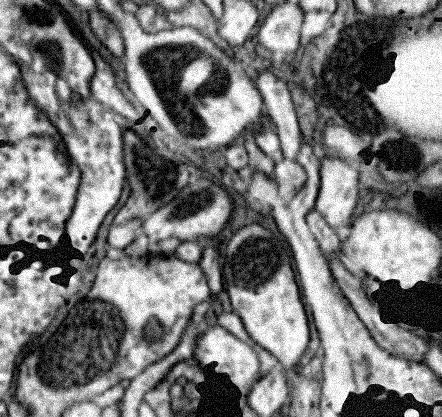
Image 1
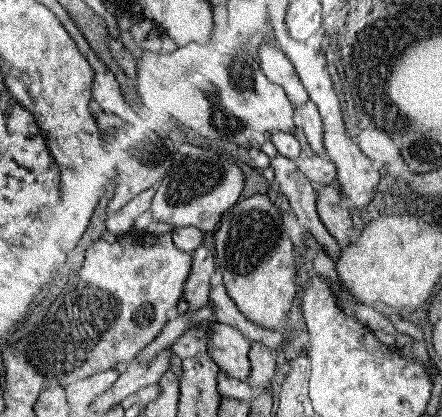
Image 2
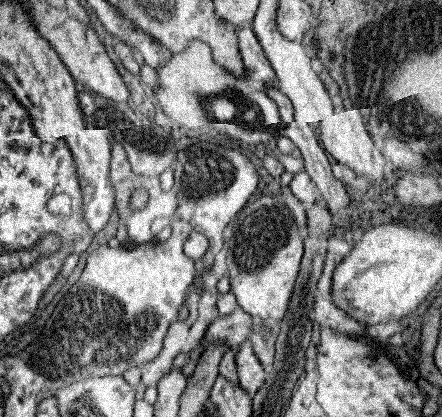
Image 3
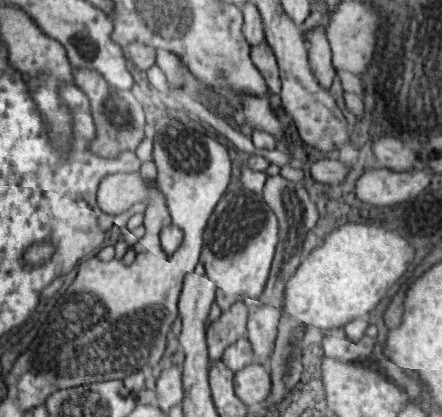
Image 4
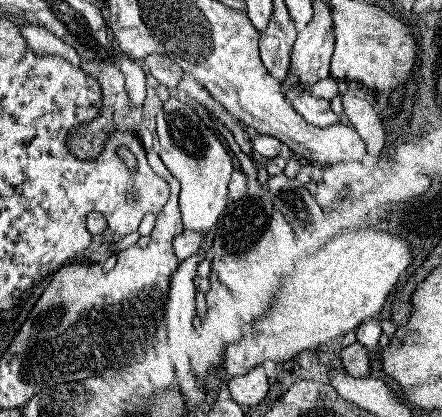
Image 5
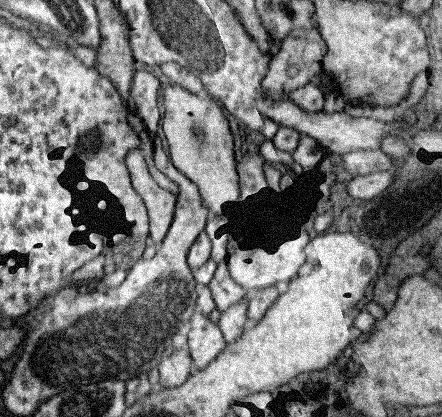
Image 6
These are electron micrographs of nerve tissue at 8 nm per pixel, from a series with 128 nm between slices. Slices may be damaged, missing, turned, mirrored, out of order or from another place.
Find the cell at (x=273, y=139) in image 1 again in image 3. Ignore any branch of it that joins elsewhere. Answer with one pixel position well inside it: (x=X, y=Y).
(x=285, y=145)

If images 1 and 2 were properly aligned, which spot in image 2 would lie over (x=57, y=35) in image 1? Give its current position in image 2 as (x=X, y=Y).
(x=64, y=50)

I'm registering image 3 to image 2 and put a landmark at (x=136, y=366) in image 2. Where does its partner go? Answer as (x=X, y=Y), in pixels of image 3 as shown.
(x=144, y=372)

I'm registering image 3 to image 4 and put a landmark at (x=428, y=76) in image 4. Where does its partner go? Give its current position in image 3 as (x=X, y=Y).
(x=427, y=81)

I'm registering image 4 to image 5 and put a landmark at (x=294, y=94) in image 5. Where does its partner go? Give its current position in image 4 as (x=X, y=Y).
(x=287, y=87)

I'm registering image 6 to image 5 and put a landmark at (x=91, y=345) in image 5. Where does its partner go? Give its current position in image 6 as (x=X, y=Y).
(x=102, y=353)

